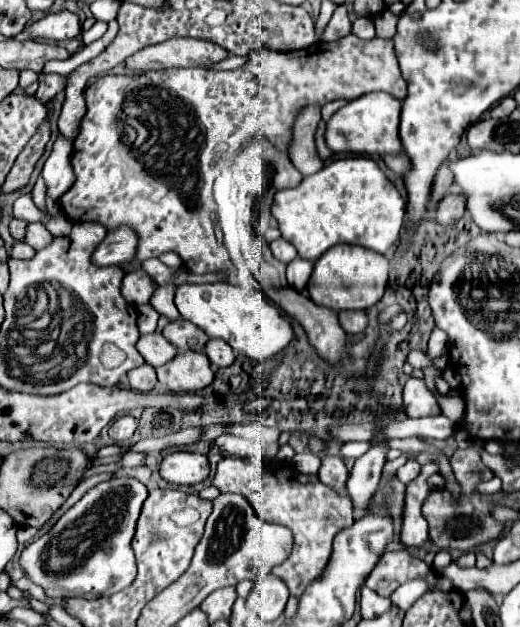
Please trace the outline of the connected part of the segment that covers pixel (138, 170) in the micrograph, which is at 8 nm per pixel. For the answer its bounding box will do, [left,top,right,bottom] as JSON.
[60,35,408,285]

